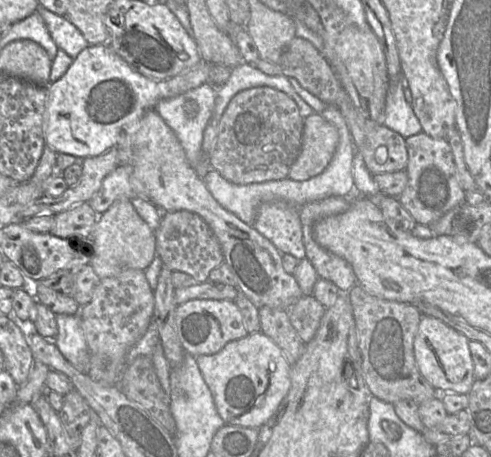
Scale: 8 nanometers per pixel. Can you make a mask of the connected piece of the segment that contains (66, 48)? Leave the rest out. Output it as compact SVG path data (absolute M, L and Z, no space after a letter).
M39 6L36 12L42 17L58 49L64 51L72 59L90 45L79 29L65 16L56 15L43 6Z

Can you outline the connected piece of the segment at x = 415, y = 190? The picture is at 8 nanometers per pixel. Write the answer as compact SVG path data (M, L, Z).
M420 132L406 138L405 143L408 153L405 172L408 182L398 196L398 201L417 224L429 226L449 210L464 204L465 192L458 182L453 154L447 139L433 138Z

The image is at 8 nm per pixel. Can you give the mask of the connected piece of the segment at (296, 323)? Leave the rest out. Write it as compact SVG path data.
M306 295L289 309L290 321L305 344L314 338L326 309L314 296Z

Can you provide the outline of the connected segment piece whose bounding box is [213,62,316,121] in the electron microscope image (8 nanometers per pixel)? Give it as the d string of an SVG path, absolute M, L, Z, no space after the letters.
M242 62L232 69L227 82L217 89L213 119L220 121L227 105L238 92L259 86L271 87L290 96L296 102L300 115L304 119L316 113L295 91L287 76L284 74L267 75L259 70L255 64Z

